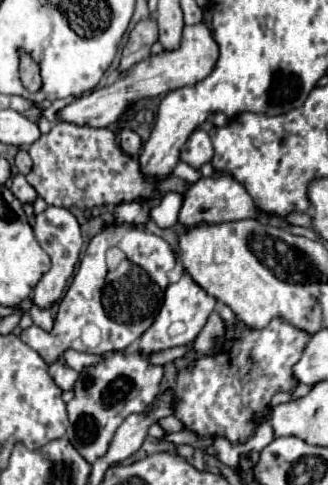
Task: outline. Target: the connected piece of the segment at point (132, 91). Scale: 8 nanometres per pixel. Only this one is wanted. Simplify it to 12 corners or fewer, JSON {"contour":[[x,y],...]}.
{"contour":[[184,25],[174,51],[78,97],[68,123],[116,125],[130,103],[194,85],[218,59],[210,29]]}

